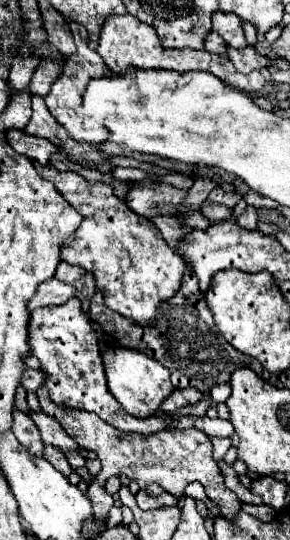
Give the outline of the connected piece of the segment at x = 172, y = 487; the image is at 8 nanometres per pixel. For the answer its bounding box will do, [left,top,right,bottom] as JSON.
[36,388,242,518]

